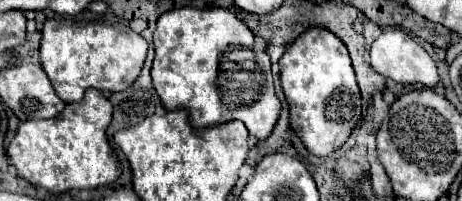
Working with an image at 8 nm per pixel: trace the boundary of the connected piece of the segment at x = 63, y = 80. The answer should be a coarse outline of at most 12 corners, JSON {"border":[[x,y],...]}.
{"border":[[123,21],[44,23],[40,63],[56,95],[116,93],[148,51]]}

